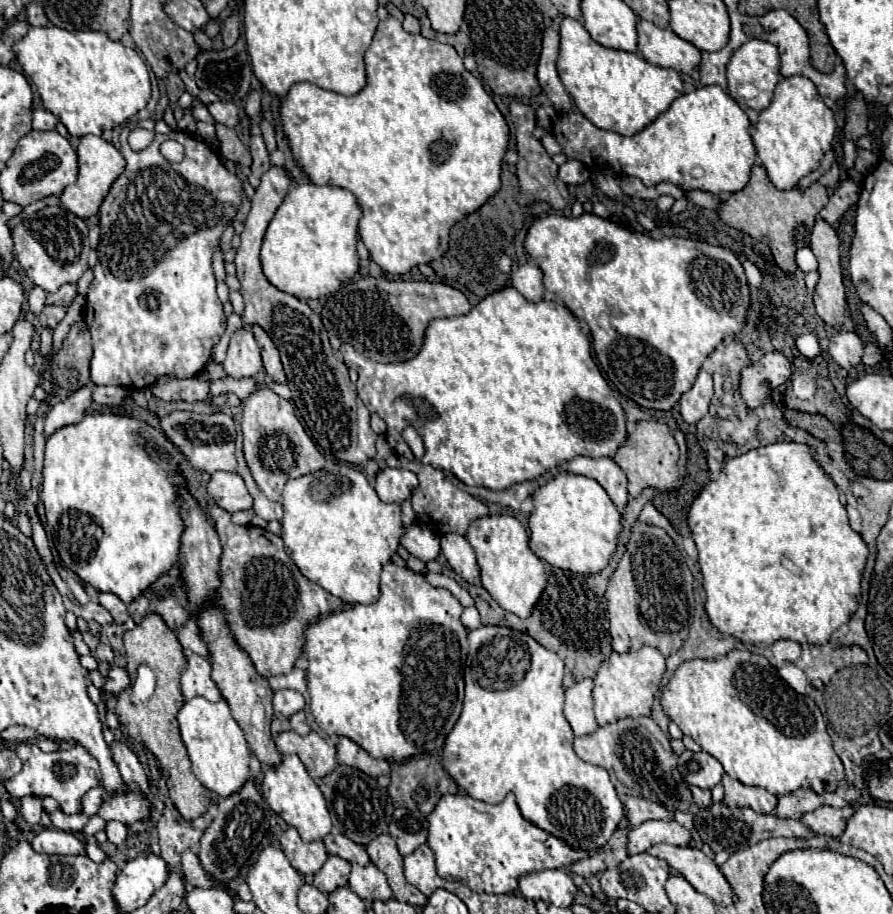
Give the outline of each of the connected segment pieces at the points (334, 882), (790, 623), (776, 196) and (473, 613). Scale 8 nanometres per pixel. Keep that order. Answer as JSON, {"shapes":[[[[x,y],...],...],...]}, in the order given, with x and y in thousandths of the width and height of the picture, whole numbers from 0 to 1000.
{"shapes":[[[[368,935],[362,949],[351,957],[348,968],[353,968],[362,977],[371,977],[375,970],[389,968],[391,953],[393,953],[393,946],[386,940],[380,940],[377,935]]],[[[866,485],[866,487],[857,487],[857,489],[848,489],[841,491],[828,500],[821,500],[812,507],[812,511],[807,513],[807,520],[801,526],[794,526],[787,537],[778,544],[772,563],[769,563],[769,572],[776,585],[776,592],[781,596],[783,603],[783,620],[787,627],[787,647],[792,651],[789,655],[789,668],[796,677],[796,682],[814,693],[821,695],[830,701],[839,701],[839,704],[857,704],[857,706],[866,706],[872,699],[886,699],[892,704],[926,704],[928,695],[946,684],[951,679],[951,675],[957,671],[960,666],[960,658],[964,651],[964,627],[969,623],[969,612],[971,612],[971,596],[966,594],[964,585],[957,583],[951,577],[948,570],[948,561],[944,550],[940,548],[940,537],[935,533],[935,528],[924,520],[924,515],[913,507],[913,502],[908,500],[908,493],[904,487],[897,485]]],[[[843,183],[837,205],[832,209],[821,211],[816,218],[810,218],[807,224],[803,226],[803,233],[812,246],[839,255],[843,261],[850,261],[857,268],[861,268],[868,288],[879,299],[888,299],[892,292],[890,275],[906,268],[908,248],[926,218],[928,218],[926,207],[919,200],[908,200],[908,205],[904,205],[901,209],[897,209],[895,205],[872,209],[863,202],[859,187],[854,183]]],[[[532,663],[520,665],[518,673],[516,673],[516,679],[518,679],[518,684],[521,684],[523,688],[534,688],[534,686],[539,684],[536,671]]]]}

